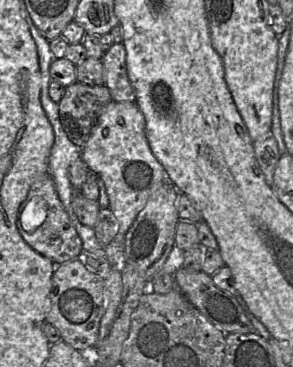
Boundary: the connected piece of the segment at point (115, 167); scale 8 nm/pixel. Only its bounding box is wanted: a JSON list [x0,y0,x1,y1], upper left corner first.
[80,101,168,345]

